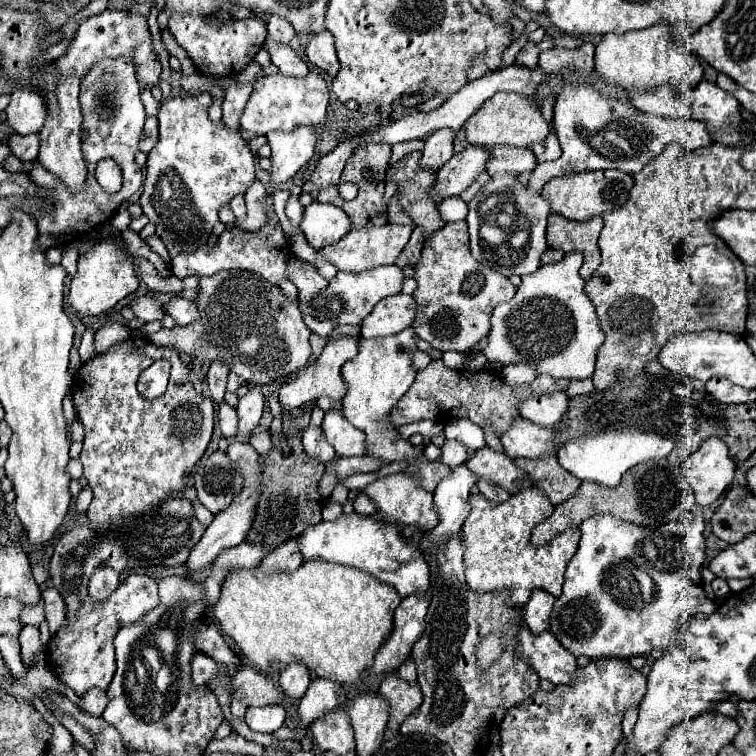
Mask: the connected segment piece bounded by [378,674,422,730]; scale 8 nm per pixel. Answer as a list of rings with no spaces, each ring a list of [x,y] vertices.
[[[398,674],[384,678],[378,694],[384,696],[384,700],[390,706],[390,710],[388,710],[390,712],[390,718],[388,718],[390,730],[398,730],[400,724],[404,722],[404,718],[408,718],[422,704],[420,686],[416,682],[408,684],[406,680],[400,680]]]

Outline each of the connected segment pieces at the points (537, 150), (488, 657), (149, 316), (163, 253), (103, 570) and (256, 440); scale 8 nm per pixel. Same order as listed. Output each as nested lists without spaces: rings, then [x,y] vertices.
[[[552,132],[546,140],[534,144],[534,146],[532,146],[532,152],[536,154],[536,160],[538,160],[538,162],[548,162],[548,160],[560,158],[562,148],[560,148],[560,142],[558,142],[556,134]]]
[[[492,634],[492,636],[486,636],[482,640],[482,644],[478,646],[478,664],[482,668],[488,668],[492,666],[500,654],[502,654],[504,646],[502,646],[502,636],[500,634]]]
[[[149,291],[148,294],[151,296],[142,296],[142,298],[138,298],[138,300],[132,304],[132,310],[134,310],[136,318],[140,318],[142,322],[162,320],[162,316],[164,316],[164,308],[162,308],[162,304],[160,303],[164,304],[169,302],[174,295],[155,291]]]
[[[150,236],[148,240],[146,240],[146,244],[154,250],[154,252],[158,252],[160,254],[160,258],[162,260],[166,260],[166,262],[170,262],[170,254],[168,254],[168,250],[166,250],[166,246],[164,246],[164,242],[158,238],[158,236]]]
[[[100,566],[94,574],[92,574],[92,580],[90,580],[90,596],[94,600],[106,600],[116,588],[118,588],[118,572],[112,570],[110,566]]]
[[[258,434],[258,436],[252,436],[252,438],[250,438],[250,444],[260,452],[260,456],[268,454],[268,452],[270,452],[270,448],[272,448],[270,434]]]

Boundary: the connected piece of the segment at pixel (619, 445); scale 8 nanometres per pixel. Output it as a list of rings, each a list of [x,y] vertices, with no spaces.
[[[636,428],[630,430],[612,430],[596,436],[586,436],[584,440],[568,440],[558,450],[560,464],[572,472],[582,482],[596,482],[604,486],[616,486],[620,484],[620,478],[628,468],[652,460],[652,458],[666,458],[674,448],[674,442],[668,438],[662,438],[654,432],[640,432]]]

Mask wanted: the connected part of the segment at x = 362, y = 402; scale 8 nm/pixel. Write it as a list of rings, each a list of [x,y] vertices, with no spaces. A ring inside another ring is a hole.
[[[406,328],[400,334],[382,336],[382,338],[360,338],[360,350],[358,356],[348,360],[342,366],[342,380],[348,386],[348,392],[342,400],[342,412],[350,424],[366,432],[366,448],[368,456],[374,456],[378,460],[390,462],[402,462],[406,460],[406,474],[418,476],[420,488],[434,492],[436,484],[448,476],[452,470],[442,464],[440,460],[426,460],[422,448],[412,446],[406,438],[402,438],[396,430],[396,426],[390,422],[390,410],[396,406],[396,402],[408,392],[410,384],[414,382],[416,368],[412,366],[412,350],[416,350],[414,342],[414,330]]]

